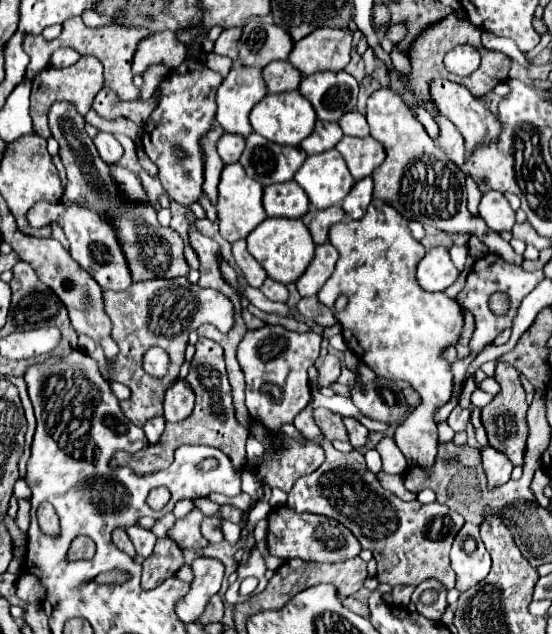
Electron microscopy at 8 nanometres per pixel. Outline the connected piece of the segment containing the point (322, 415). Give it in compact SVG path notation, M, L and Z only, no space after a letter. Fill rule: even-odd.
M313 409L313 419L317 423L317 427L321 429L323 437L329 441L349 441L345 425L341 421L341 415L329 411L329 409Z

